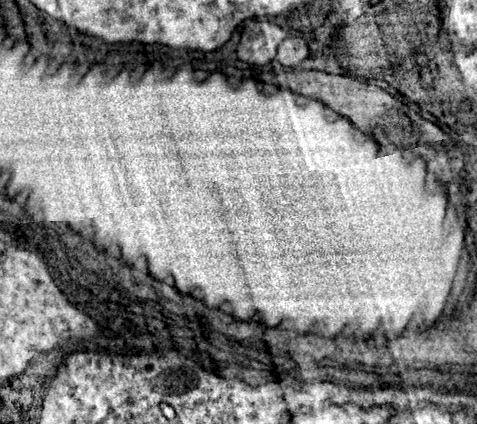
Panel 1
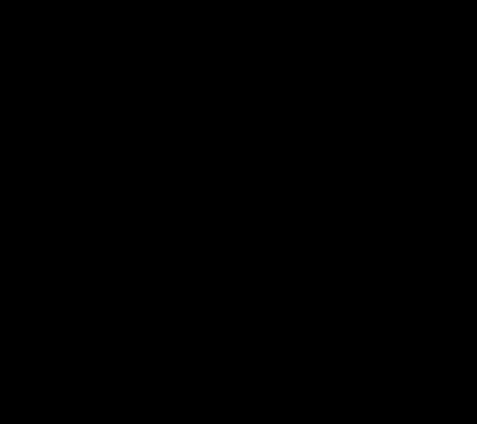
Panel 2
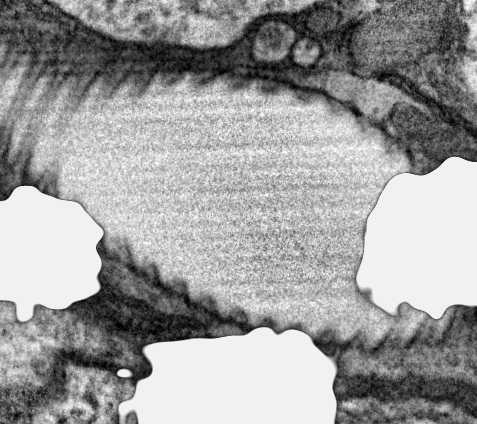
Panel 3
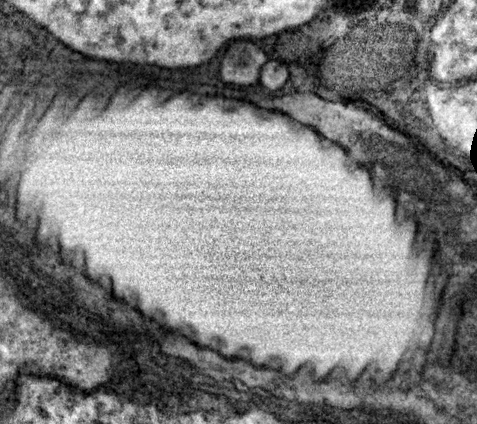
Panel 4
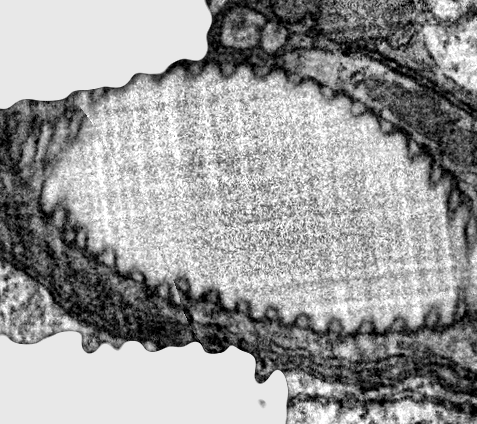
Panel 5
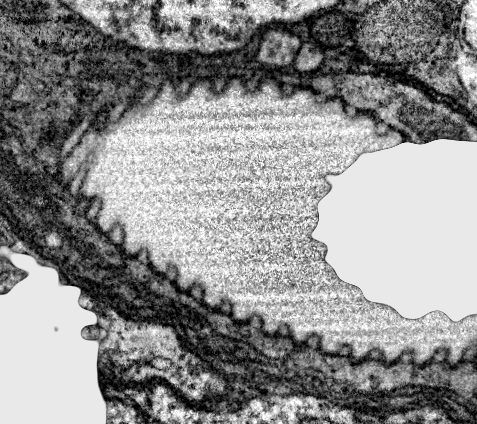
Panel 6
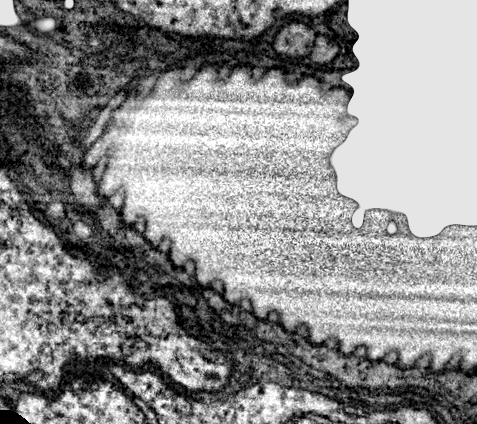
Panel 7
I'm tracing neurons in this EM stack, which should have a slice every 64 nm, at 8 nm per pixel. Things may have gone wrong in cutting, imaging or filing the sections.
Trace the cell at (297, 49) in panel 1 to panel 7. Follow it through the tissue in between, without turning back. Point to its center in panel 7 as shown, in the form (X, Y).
(325, 50)

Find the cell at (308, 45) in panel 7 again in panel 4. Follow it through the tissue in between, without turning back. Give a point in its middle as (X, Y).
(241, 66)

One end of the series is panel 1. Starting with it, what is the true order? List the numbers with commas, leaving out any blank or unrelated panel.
1, 3, 4, 5, 6, 7

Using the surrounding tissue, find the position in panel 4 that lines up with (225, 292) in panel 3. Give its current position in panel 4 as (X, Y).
(181, 310)

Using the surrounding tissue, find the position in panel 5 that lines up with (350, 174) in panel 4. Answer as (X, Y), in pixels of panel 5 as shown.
(360, 123)

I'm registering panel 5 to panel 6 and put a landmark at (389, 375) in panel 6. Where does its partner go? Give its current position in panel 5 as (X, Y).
(377, 350)

